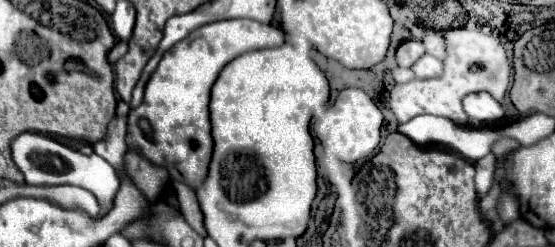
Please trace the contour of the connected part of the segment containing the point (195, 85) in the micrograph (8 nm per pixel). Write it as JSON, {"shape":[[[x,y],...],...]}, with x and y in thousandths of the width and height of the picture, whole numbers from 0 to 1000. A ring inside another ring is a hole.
{"shape":[[[400,81],[400,89],[382,89],[371,105],[353,113],[339,154],[324,162],[317,186],[310,186],[299,227],[292,227],[281,291],[270,308],[259,372],[259,413],[245,437],[234,445],[231,462],[231,551],[227,575],[231,591],[245,591],[270,656],[281,672],[295,672],[306,688],[306,713],[339,745],[342,761],[353,761],[368,721],[371,721],[371,680],[378,656],[378,615],[382,615],[382,567],[378,567],[378,470],[375,470],[375,413],[378,413],[378,364],[382,340],[389,332],[396,283],[429,235],[432,219],[443,219],[450,202],[468,202],[468,194],[497,194],[512,178],[512,138],[508,121],[486,105],[486,97],[468,97],[461,81]],[[263,478],[274,518],[274,559],[259,559],[259,534],[252,518],[252,486]]]}

